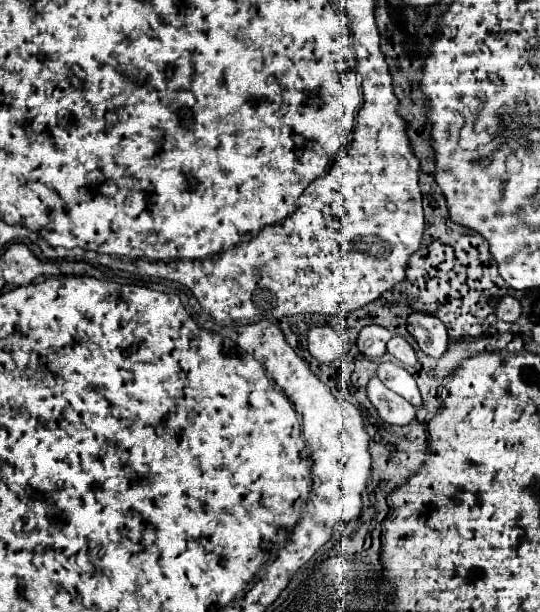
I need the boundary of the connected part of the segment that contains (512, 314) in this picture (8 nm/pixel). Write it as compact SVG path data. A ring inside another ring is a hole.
M503 296L497 304L495 314L503 320L503 322L515 322L521 316L521 304L519 300L515 300L513 296Z

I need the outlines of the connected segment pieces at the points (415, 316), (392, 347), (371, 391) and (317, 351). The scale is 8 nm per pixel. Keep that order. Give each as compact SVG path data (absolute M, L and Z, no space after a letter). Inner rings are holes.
M413 312L407 320L407 330L427 356L441 358L445 354L449 336L445 324L439 318L423 312Z
M393 336L387 342L387 352L393 354L399 362L403 362L407 366L415 366L417 364L417 354L415 354L413 346L403 336Z
M377 376L367 384L367 398L373 402L381 420L387 424L407 426L417 414L417 410L405 398L389 390Z
M319 326L319 328L311 328L307 334L307 348L311 352L313 358L317 358L319 362L333 362L337 358L341 358L347 352L347 338L341 334L337 334L333 328L329 326Z

